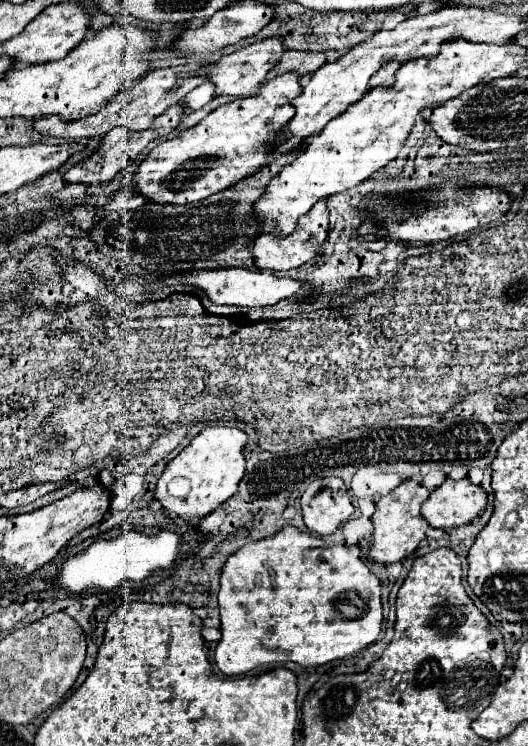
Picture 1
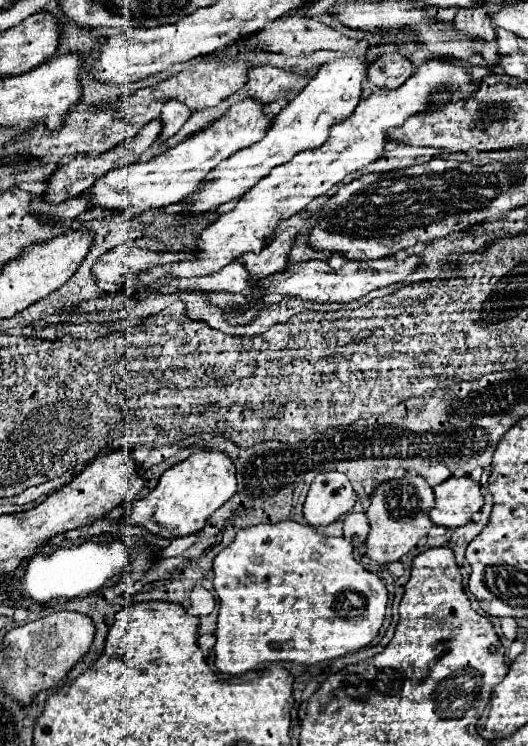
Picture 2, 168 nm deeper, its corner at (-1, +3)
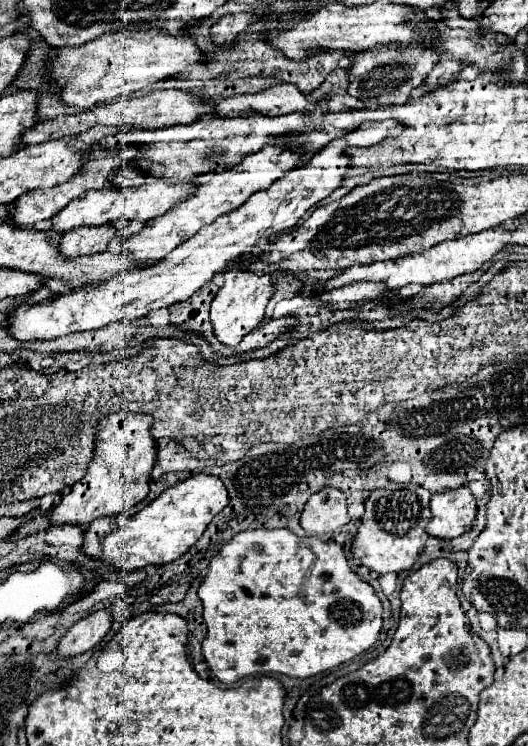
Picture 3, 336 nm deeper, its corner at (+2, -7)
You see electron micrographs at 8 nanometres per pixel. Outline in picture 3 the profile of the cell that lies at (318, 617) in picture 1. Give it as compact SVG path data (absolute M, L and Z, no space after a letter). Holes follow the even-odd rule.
M252 529L252 531L244 531L244 533L238 533L232 537L230 543L226 543L218 555L210 561L210 567L206 571L206 575L202 577L202 583L198 587L198 597L202 601L202 615L204 615L204 621L206 621L206 627L208 627L208 633L202 641L202 655L204 655L204 661L208 663L208 667L212 669L212 673L216 675L216 679L220 683L238 683L246 677L256 677L256 675L270 675L270 673L282 673L282 675L288 675L288 677L300 677L300 679L306 679L306 677L312 677L312 675L318 675L322 671L328 671L344 661L350 661L352 657L364 653L366 649L370 649L376 641L378 641L378 635L380 635L380 629L382 629L382 603L380 599L376 597L374 589L362 581L354 571L350 571L348 567L348 561L346 561L346 555L344 555L344 549L338 545L338 543L326 543L322 539L318 539L318 553L308 545L308 539L302 539L298 535L294 535L292 531L288 529L274 529L274 531L268 531L268 529Z

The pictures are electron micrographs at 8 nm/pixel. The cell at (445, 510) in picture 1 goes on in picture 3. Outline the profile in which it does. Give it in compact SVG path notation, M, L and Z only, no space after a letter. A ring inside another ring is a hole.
M468 487L434 493L430 501L432 519L426 533L438 539L454 539L472 527L476 517L476 497Z

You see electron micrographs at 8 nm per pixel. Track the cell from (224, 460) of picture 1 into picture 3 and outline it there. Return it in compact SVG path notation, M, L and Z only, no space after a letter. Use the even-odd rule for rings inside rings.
M192 475L190 479L166 489L158 499L146 505L132 517L100 517L94 519L84 533L82 551L112 565L118 571L130 573L148 565L168 565L182 557L204 533L208 523L228 505L228 491L214 475Z

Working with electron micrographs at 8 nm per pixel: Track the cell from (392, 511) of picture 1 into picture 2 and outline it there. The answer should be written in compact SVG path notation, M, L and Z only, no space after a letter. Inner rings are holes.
M405 475L381 483L371 497L369 509L365 511L371 525L367 535L367 555L379 565L399 561L431 529L433 525L429 519L431 509L433 509L433 489L423 477Z

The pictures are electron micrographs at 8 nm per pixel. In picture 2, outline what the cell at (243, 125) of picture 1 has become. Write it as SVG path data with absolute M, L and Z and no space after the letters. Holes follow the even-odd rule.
M247 97L231 105L219 119L189 135L179 145L163 151L161 155L155 155L151 161L139 161L107 173L89 189L91 205L111 211L143 213L147 209L159 209L171 203L185 201L191 193L195 193L195 189L199 189L199 185L207 183L209 171L219 165L219 161L231 157L235 151L249 147L267 135L271 119L267 119L265 107L267 103Z

